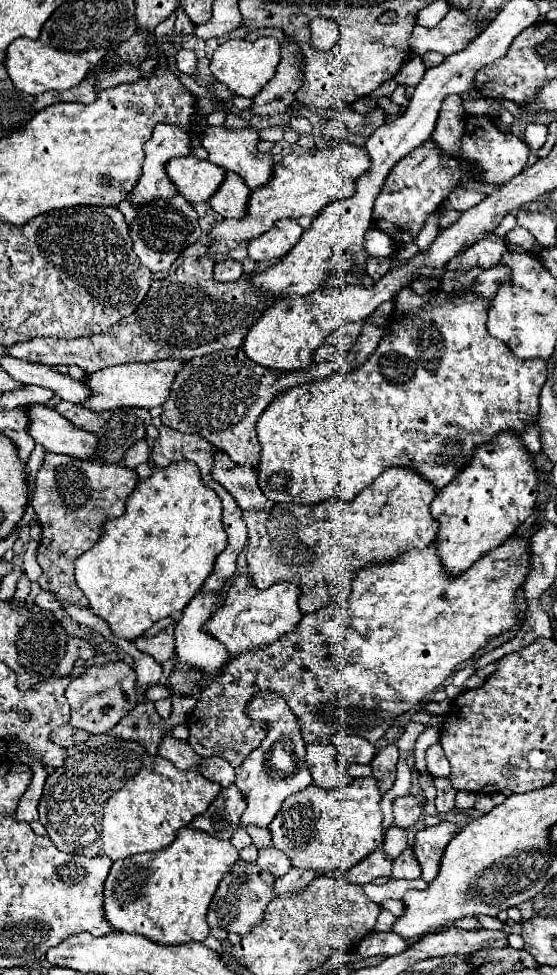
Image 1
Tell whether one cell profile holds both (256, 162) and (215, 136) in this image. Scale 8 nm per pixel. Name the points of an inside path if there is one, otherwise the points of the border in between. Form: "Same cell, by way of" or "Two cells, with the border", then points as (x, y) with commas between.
Same cell, by way of (241, 149), (231, 143), (218, 143)

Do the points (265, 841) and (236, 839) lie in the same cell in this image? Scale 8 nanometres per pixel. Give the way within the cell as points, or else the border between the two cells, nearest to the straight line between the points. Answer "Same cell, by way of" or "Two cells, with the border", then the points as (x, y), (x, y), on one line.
Two cells, with the border (245, 828), (245, 831), (247, 831), (247, 833), (251, 836), (252, 845)

